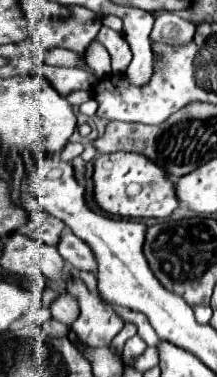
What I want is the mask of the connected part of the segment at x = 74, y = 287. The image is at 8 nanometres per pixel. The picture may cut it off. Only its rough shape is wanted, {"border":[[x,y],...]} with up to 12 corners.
{"border":[[77,270],[65,278],[81,306],[71,328],[85,346],[109,346],[123,318],[87,290]]}

